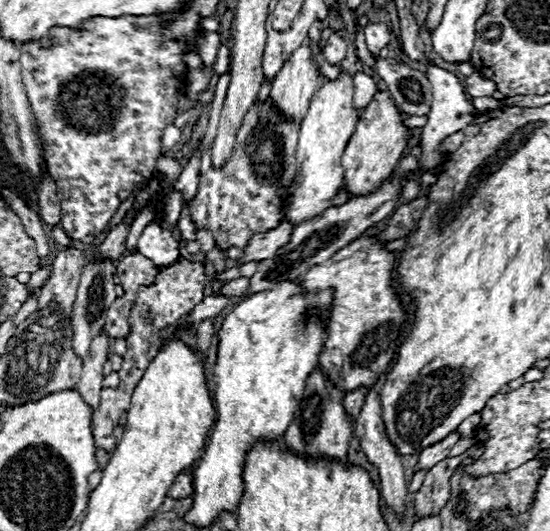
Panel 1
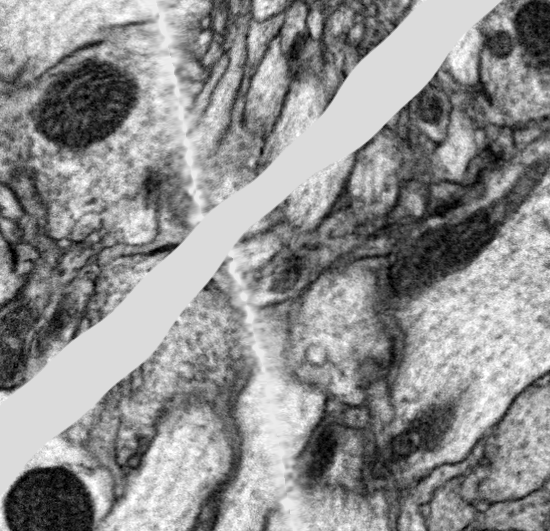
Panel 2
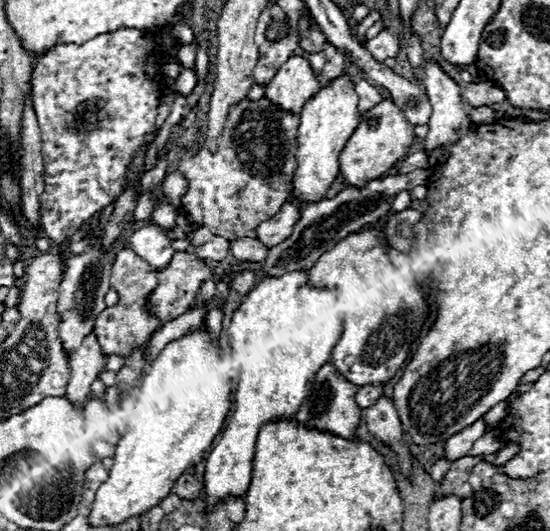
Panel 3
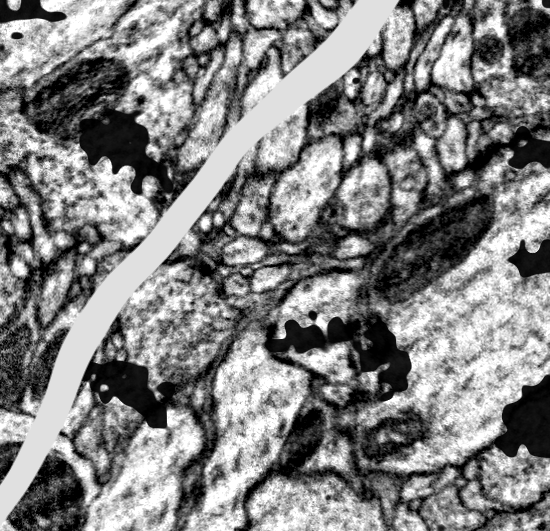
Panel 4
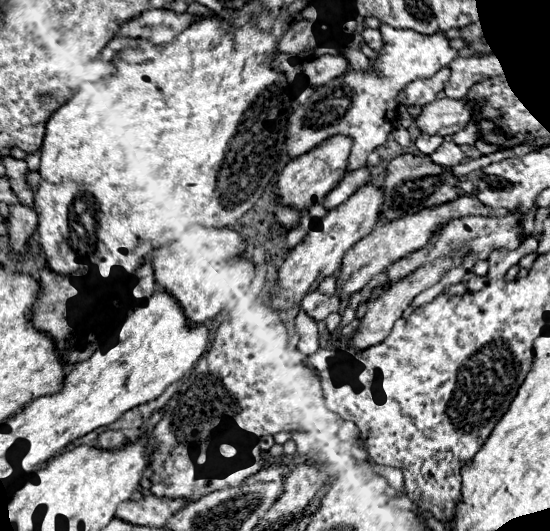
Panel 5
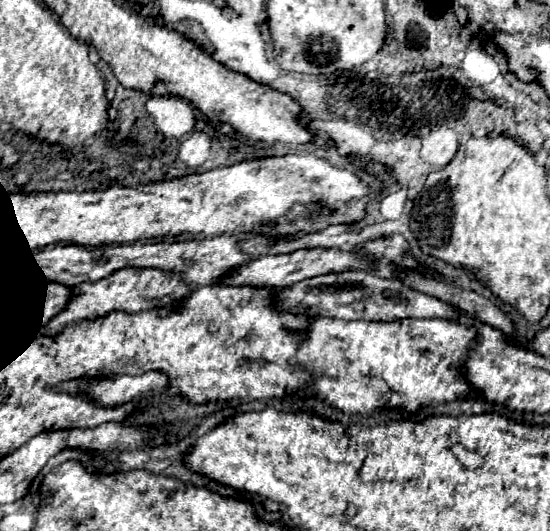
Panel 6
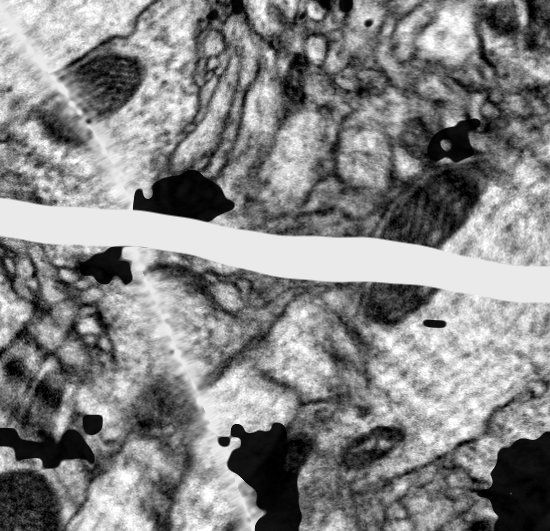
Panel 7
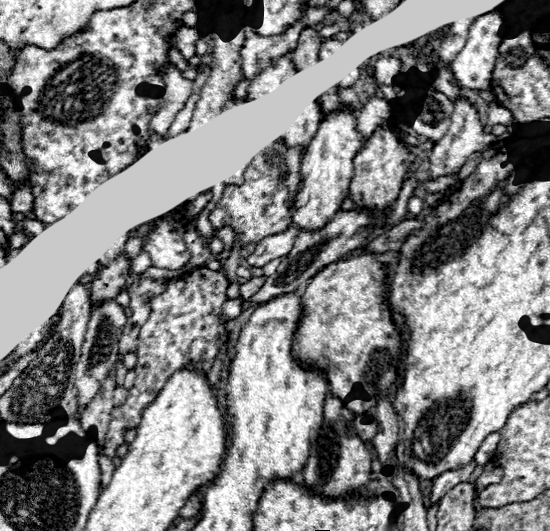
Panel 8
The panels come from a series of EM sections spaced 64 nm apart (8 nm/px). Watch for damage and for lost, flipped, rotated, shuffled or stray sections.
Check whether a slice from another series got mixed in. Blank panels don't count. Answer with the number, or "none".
6

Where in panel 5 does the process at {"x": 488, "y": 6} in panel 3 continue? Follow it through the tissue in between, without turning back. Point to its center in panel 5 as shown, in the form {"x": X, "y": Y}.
{"x": 354, "y": 104}

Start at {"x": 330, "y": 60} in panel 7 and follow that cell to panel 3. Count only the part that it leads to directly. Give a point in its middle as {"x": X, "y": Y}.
{"x": 386, "y": 45}

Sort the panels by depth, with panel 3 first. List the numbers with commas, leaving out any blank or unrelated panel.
3, 1, 8, 2, 4, 7, 5

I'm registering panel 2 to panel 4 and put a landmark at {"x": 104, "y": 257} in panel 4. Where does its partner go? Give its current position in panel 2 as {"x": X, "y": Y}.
{"x": 106, "y": 259}

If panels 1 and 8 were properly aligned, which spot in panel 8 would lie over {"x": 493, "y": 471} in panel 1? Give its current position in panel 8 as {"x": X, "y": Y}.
{"x": 518, "y": 497}

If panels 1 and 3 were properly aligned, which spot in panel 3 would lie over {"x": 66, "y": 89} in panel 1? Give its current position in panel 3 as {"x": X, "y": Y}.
{"x": 68, "y": 105}

